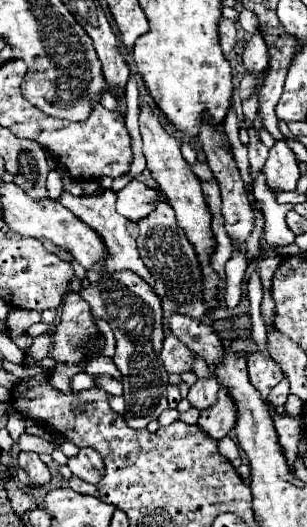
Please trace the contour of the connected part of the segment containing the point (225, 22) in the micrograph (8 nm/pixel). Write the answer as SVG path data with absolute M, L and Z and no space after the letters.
M219 19L219 41L221 41L221 49L223 55L229 55L237 43L235 39L235 23L229 19Z

